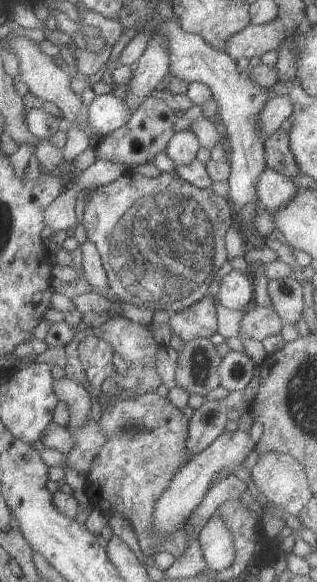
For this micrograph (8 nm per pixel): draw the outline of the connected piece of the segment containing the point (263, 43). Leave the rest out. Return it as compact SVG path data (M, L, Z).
M274 22L264 25L250 24L226 41L226 53L234 60L240 57L252 59L262 57L267 51L281 47L285 39L285 31L280 32L275 28Z

